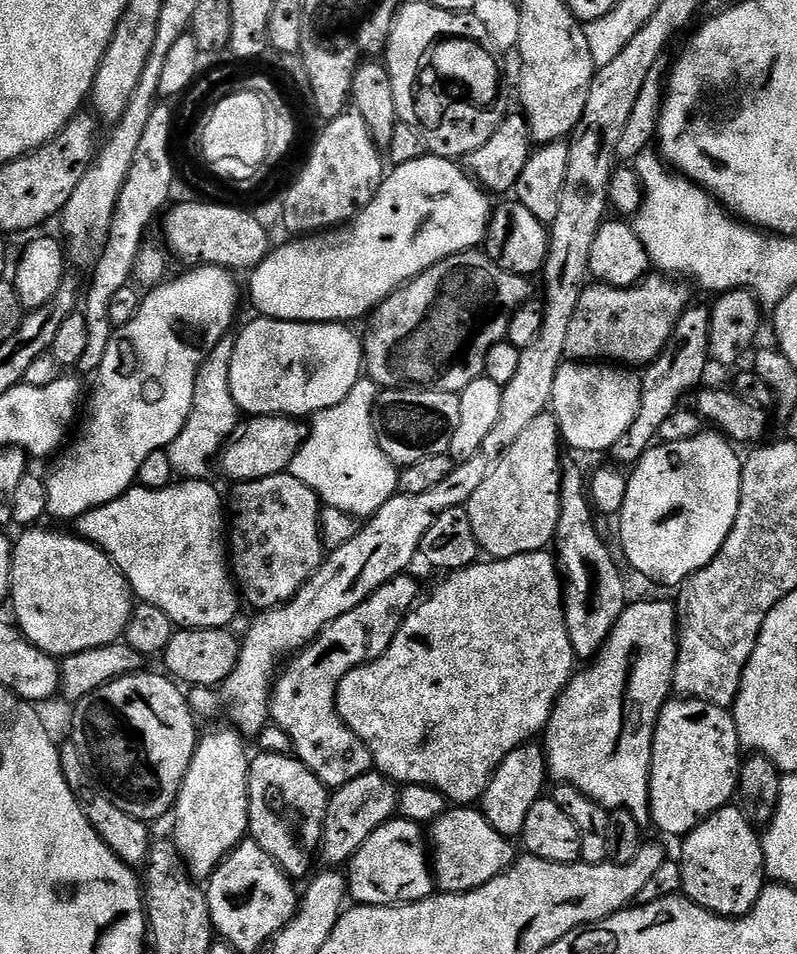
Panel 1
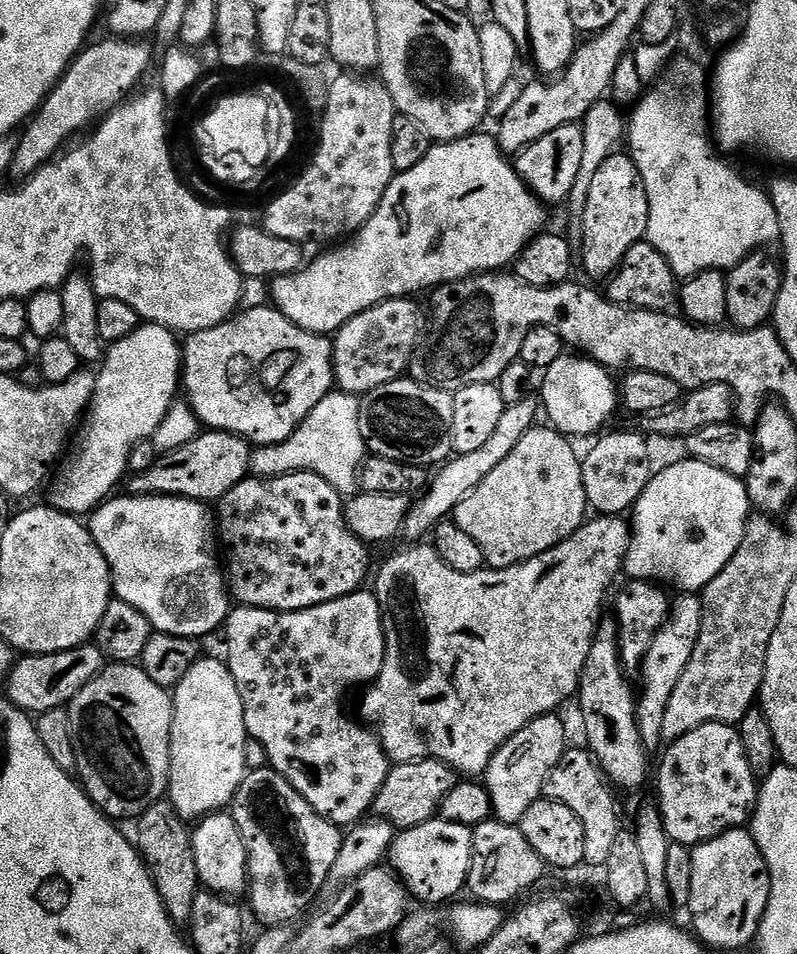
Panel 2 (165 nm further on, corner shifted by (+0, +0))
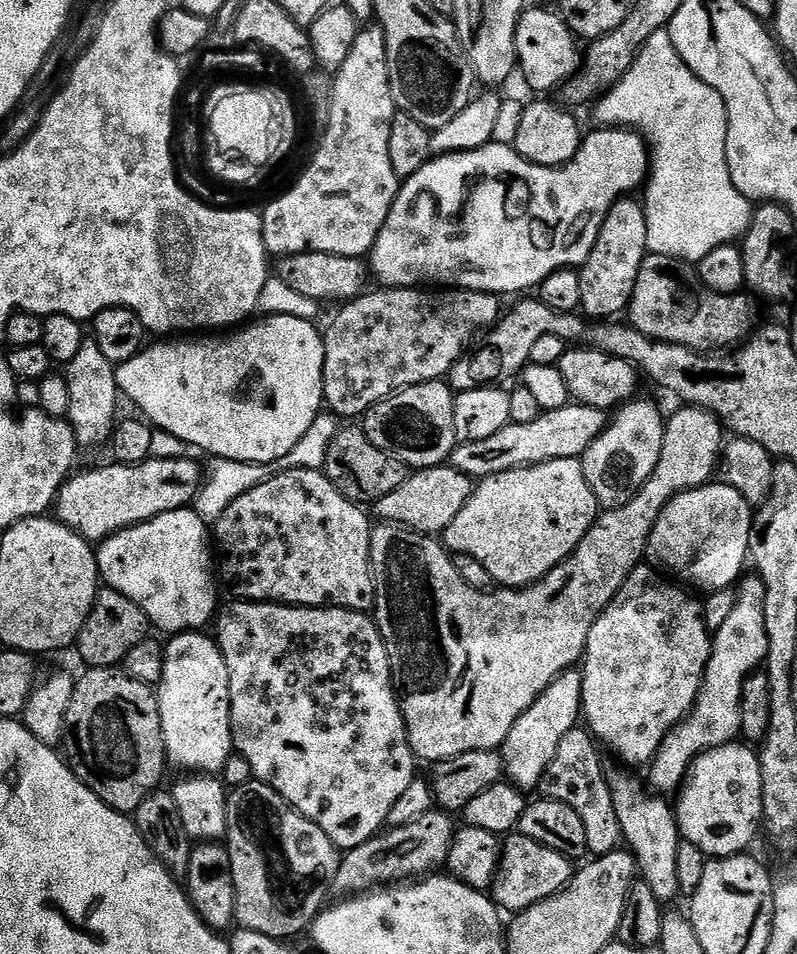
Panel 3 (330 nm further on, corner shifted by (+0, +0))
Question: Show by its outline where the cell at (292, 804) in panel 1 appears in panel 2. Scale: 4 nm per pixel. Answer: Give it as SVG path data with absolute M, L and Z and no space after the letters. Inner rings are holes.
M267 766L256 771L249 771L245 775L242 786L238 790L238 794L232 799L230 811L234 822L238 826L238 834L242 838L242 846L246 846L246 858L248 859L248 890L246 893L248 904L252 907L252 912L261 920L261 925L278 928L281 926L291 925L291 920L296 920L316 899L320 896L320 887L323 889L328 882L328 875L334 862L338 858L338 850L342 850L342 842L344 841L344 832L341 825L331 824L326 818L322 818L322 814L318 814L314 810L314 806L310 806L310 802L306 802L306 798L302 798L302 794L298 794L298 790L294 790L294 786L290 786L290 782L286 778L282 778L282 774L278 774Z

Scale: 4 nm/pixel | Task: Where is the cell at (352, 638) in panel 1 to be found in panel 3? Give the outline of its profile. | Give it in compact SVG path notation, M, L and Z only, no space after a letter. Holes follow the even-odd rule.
M232 602L223 612L224 609L215 621L217 633L215 632L214 639L220 646L220 653L226 662L226 674L230 678L233 749L249 763L255 779L270 785L296 811L317 824L322 834L326 834L326 838L330 838L330 842L334 842L337 848L347 850L362 846L362 842L377 835L388 824L388 815L394 808L394 802L402 798L406 786L410 786L418 776L418 761L408 741L398 693L392 687L390 658L386 654L386 646L382 642L382 634L376 628L375 619L363 612L352 612L348 608L298 608L263 602Z

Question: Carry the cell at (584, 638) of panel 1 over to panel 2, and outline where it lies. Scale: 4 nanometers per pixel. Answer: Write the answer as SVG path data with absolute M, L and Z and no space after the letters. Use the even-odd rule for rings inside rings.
M601 619L590 646L590 654L586 654L586 666L582 666L580 675L580 720L584 723L584 736L588 739L586 747L600 765L601 772L617 789L620 787L628 792L636 792L648 780L650 754L640 737L636 721L637 697L627 679L629 677L625 673L624 663L620 661L615 619Z

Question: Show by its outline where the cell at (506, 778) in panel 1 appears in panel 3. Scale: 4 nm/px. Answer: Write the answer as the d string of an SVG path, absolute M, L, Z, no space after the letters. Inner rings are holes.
M569 670L554 678L550 686L546 686L543 694L514 722L510 734L502 745L504 776L507 783L521 790L539 789L540 780L544 777L546 766L554 758L554 750L558 750L558 742L566 738L566 734L577 727L582 716L582 678L579 671Z

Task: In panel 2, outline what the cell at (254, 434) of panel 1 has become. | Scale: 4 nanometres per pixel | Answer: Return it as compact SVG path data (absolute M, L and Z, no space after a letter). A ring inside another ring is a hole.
M201 431L186 446L161 455L150 470L127 481L129 493L138 496L181 496L187 500L218 502L238 482L249 479L254 448L233 432Z

